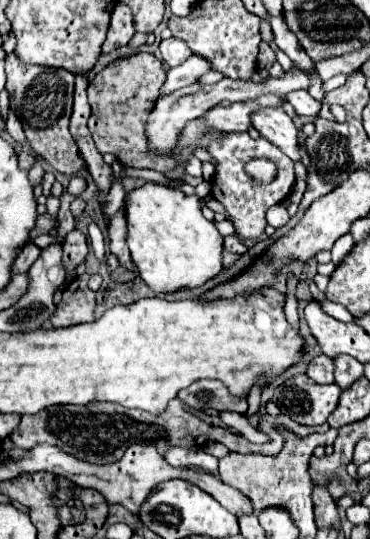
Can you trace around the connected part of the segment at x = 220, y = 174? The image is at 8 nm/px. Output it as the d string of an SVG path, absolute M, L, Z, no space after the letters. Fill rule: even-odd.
M232 132L220 140L212 140L208 144L208 152L218 160L216 174L212 178L212 196L226 208L236 232L240 232L244 238L256 240L266 228L266 210L274 204L280 204L292 190L294 162L266 138L254 140L248 132ZM254 158L266 158L274 162L278 168L278 178L274 178L270 184L258 184L256 180L250 180L246 176L246 164Z

